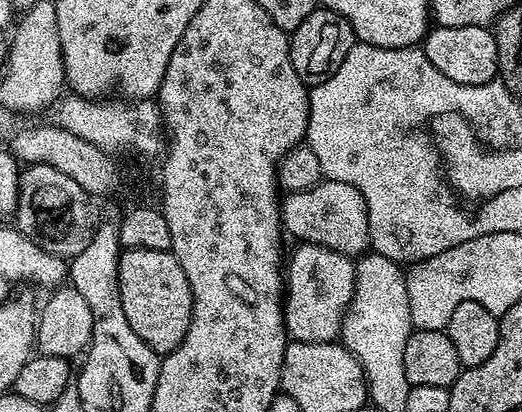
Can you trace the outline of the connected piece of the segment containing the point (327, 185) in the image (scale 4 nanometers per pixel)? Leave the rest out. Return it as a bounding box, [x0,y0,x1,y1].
[281,178,370,258]

